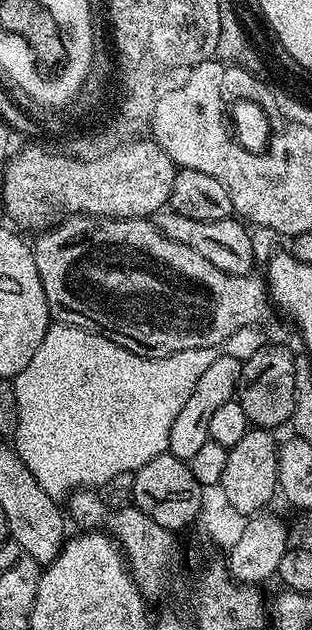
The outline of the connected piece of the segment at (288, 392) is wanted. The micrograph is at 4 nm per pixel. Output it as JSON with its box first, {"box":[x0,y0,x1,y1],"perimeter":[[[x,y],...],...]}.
{"box":[237,345,295,429],"perimeter":[[[266,345],[259,352],[253,353],[253,357],[243,360],[241,377],[237,388],[237,398],[241,409],[245,409],[245,417],[248,424],[255,429],[276,429],[284,422],[290,420],[295,412],[295,355],[287,347],[273,347]]]}

